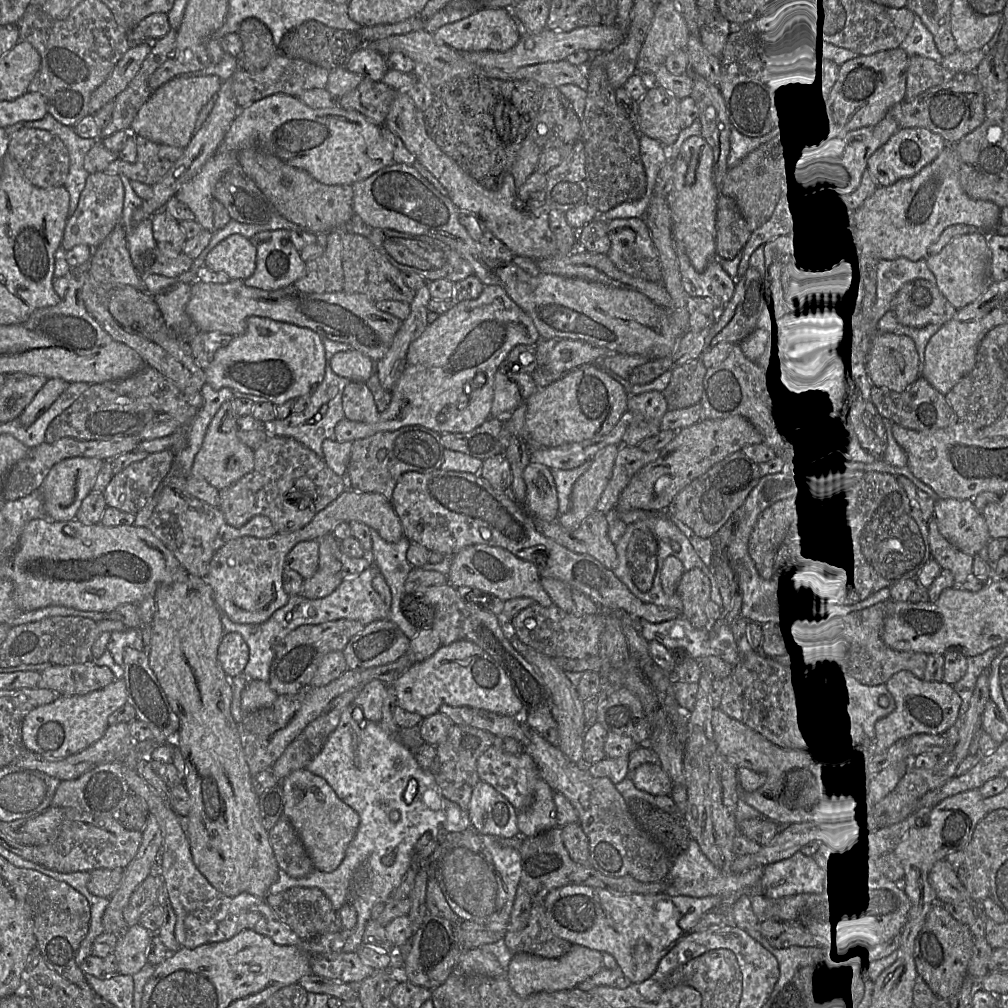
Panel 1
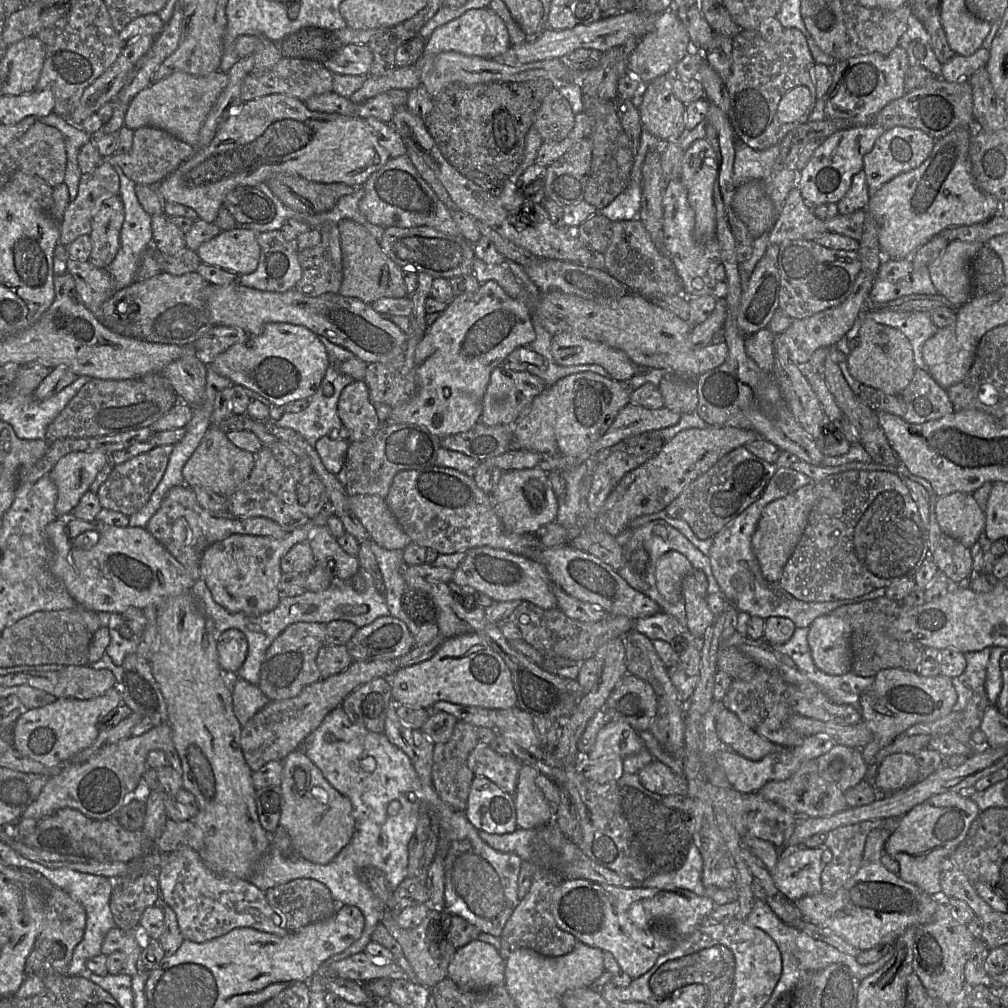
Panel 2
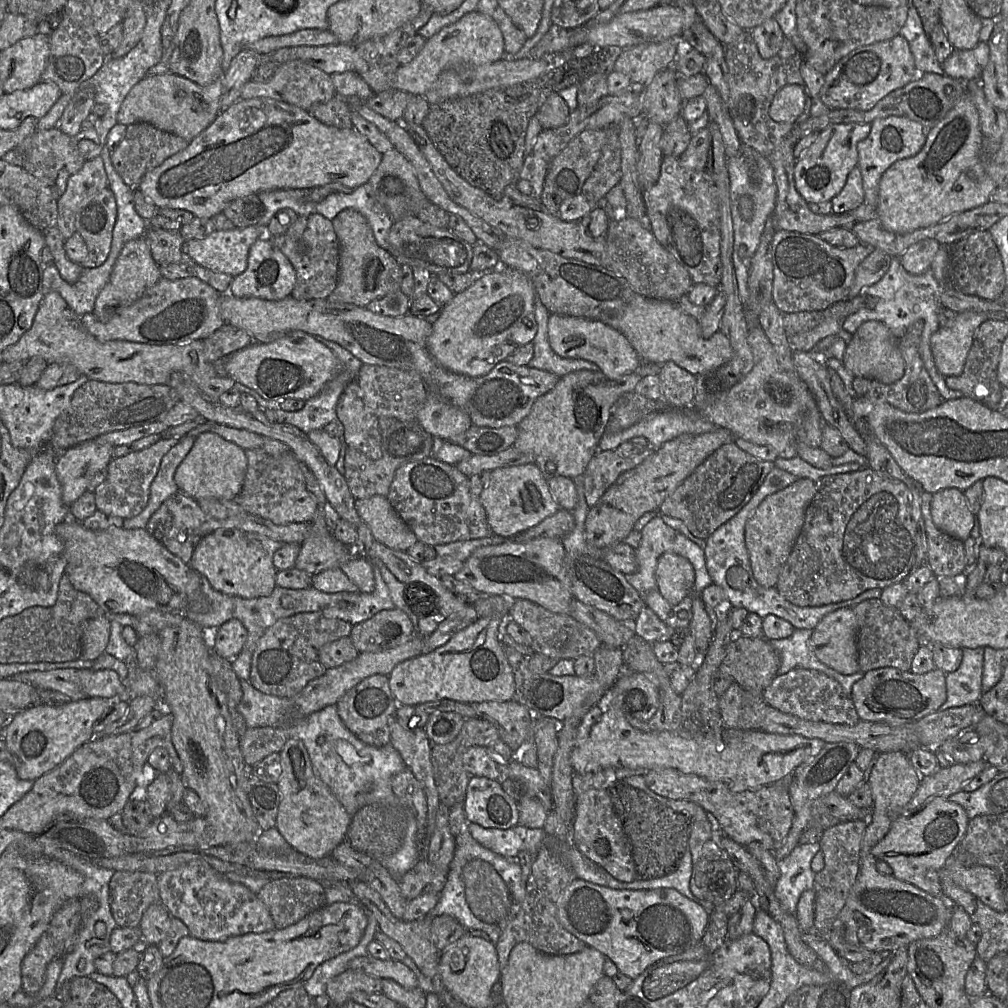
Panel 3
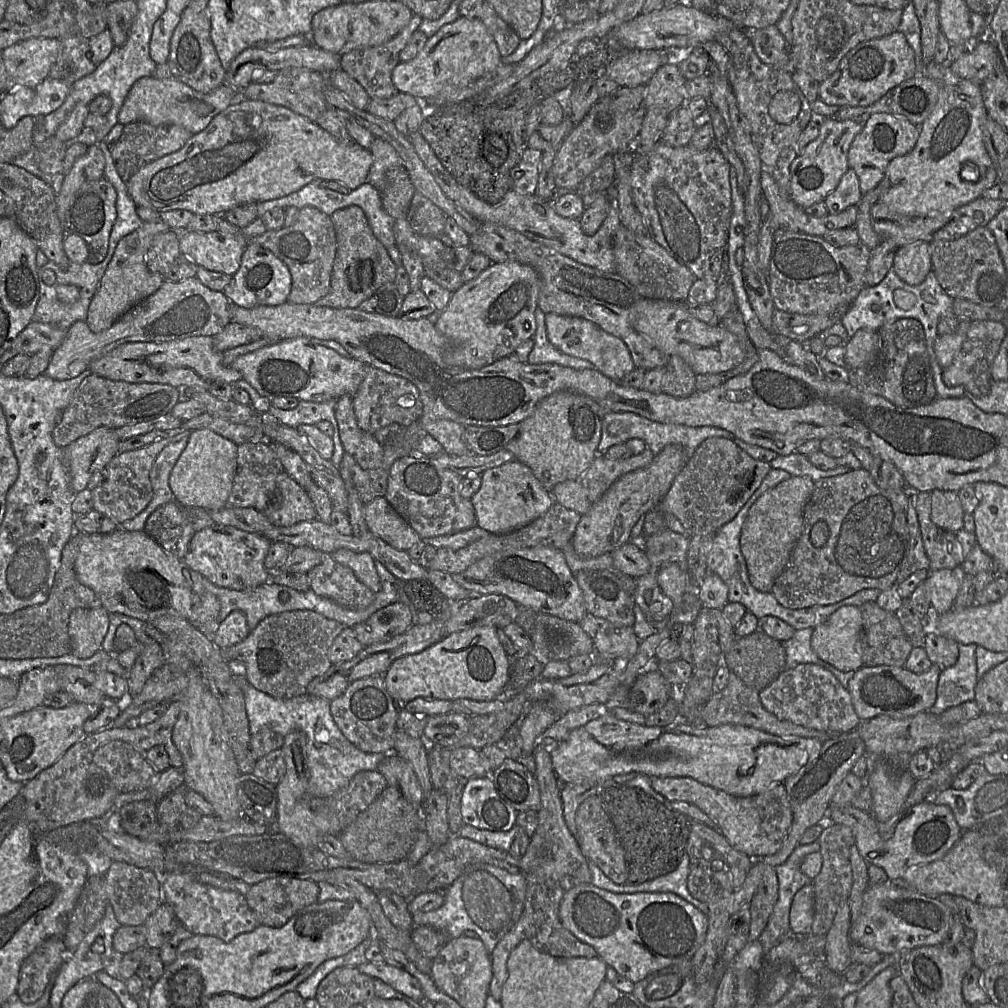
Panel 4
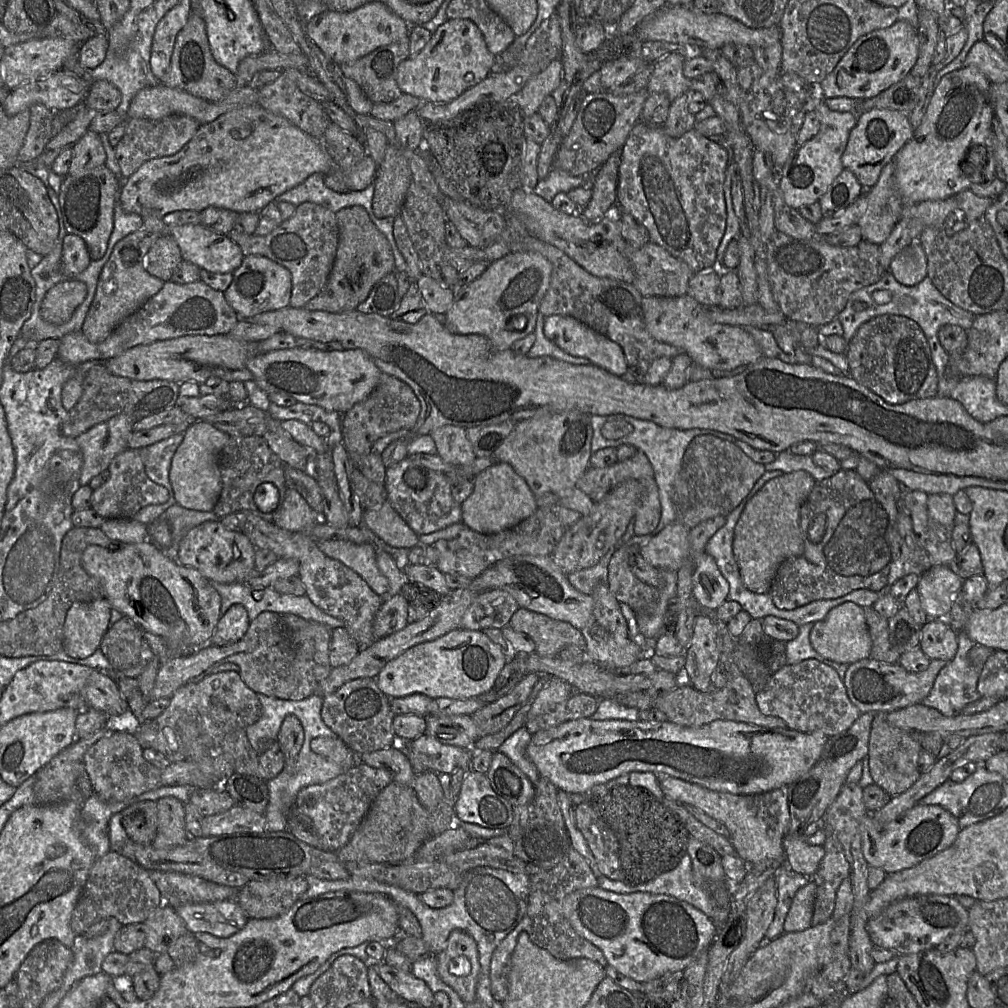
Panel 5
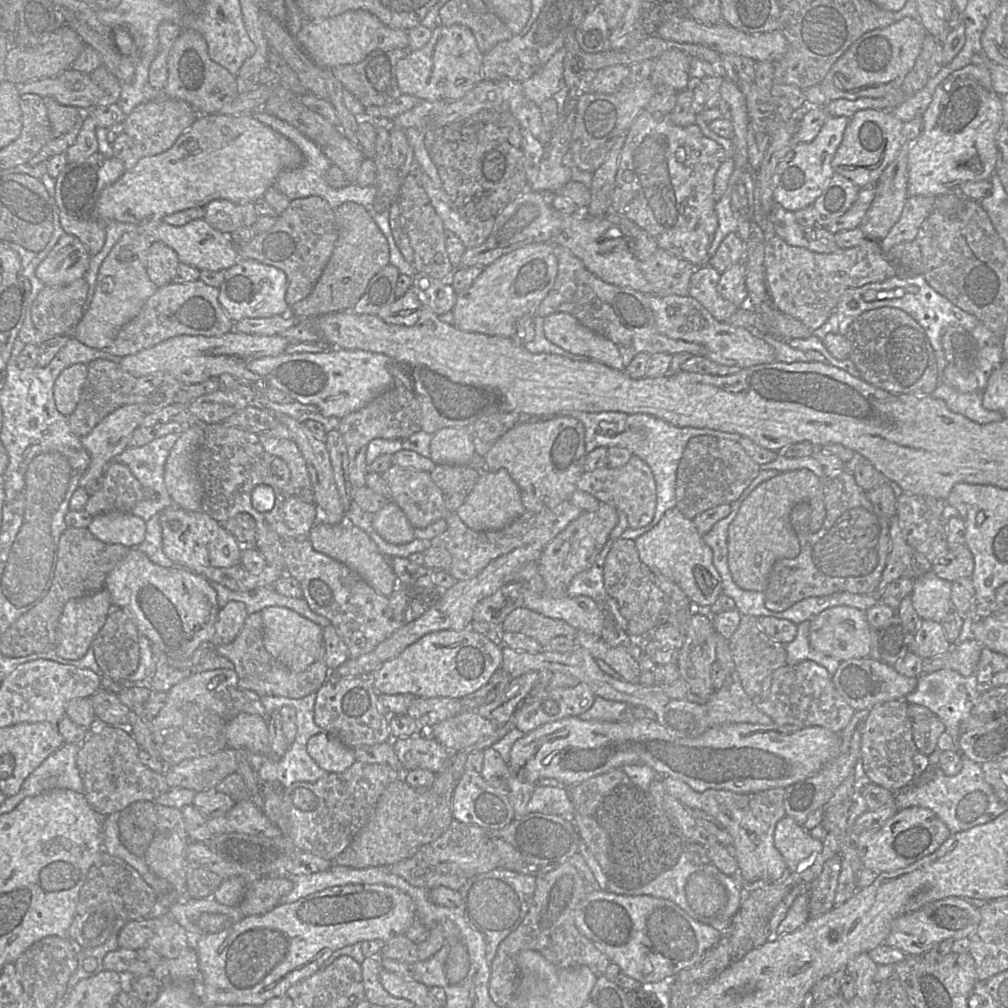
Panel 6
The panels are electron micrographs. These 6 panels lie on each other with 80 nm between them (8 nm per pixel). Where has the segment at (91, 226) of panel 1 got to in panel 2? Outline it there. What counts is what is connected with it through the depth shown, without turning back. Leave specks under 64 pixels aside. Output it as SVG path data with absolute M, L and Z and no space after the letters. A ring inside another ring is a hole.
M104 159L92 172L82 174L77 197L68 204L60 222L59 245L64 247L78 237L89 235L95 211L107 198L118 196L119 176Z

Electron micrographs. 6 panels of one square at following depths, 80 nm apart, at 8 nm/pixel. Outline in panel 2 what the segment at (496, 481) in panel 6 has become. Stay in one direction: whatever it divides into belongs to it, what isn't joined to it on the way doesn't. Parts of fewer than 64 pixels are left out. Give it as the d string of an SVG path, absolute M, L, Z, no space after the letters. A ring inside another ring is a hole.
M541 468L504 472L490 496L503 526L511 533L537 534L546 525L556 520L558 498L550 485L548 474Z

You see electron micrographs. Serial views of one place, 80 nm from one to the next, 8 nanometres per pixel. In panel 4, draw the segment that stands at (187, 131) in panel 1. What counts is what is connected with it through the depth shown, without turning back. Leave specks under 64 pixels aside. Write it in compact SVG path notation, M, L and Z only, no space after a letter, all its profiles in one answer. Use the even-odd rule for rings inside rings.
M149 76L134 83L119 111L118 122L123 125L137 121L153 125L178 125L196 134L203 131L216 115L238 99L243 99L242 93L226 83L212 92L201 93L178 80Z

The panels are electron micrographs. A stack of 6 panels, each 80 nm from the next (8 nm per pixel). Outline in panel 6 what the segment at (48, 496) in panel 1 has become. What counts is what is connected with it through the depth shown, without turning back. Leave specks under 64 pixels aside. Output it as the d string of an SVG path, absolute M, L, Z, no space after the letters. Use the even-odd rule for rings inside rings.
M125 405L110 413L90 433L81 437L91 461L79 480L79 486L85 487L91 480L104 475L107 466L129 447L134 431L141 426L145 416L138 405Z

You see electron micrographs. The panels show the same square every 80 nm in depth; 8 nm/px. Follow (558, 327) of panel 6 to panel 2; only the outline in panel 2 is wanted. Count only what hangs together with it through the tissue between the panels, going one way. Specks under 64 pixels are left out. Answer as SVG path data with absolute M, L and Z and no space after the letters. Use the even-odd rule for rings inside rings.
M569 333L552 336L551 353L562 366L598 364L620 382L628 382L640 369L622 350Z

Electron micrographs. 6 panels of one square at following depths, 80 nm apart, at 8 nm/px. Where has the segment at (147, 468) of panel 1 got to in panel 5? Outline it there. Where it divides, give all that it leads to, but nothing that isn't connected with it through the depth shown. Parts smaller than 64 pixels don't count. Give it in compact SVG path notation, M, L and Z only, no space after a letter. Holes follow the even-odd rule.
M126 449L115 456L108 467L109 478L93 490L91 509L105 519L128 519L142 508L167 501L167 490L151 481L146 472L140 449Z

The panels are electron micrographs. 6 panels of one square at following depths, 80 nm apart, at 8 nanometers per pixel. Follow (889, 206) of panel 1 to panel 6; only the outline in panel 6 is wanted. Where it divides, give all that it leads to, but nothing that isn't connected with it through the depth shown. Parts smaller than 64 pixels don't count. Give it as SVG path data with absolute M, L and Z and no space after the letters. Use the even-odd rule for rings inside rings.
M970 63L948 75L935 89L933 98L922 115L922 130L909 148L908 197L958 193L960 186L968 181L989 180L995 173L999 157L997 134L1002 121L1002 98L993 88L991 75L987 69Z

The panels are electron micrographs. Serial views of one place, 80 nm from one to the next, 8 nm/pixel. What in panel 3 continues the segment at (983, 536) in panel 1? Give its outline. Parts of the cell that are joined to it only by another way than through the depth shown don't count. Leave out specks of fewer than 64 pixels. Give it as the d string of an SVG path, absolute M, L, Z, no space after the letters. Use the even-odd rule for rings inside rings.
M945 488L932 494L931 516L938 529L962 541L970 537L976 520L963 491L957 488Z

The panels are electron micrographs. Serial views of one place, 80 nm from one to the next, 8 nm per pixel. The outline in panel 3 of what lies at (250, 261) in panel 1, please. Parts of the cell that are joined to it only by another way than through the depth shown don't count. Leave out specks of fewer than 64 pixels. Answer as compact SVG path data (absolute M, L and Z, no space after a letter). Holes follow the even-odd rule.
M256 225L216 230L205 238L185 241L182 252L200 266L235 277L246 270L251 245L265 236L267 229Z

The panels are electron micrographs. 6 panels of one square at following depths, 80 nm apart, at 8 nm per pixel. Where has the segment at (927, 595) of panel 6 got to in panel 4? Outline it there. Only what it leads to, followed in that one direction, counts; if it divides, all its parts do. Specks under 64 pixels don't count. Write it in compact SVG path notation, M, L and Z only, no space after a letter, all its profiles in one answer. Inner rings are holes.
M932 570L923 583L929 595L931 612L940 615L953 608L961 584L957 570Z

